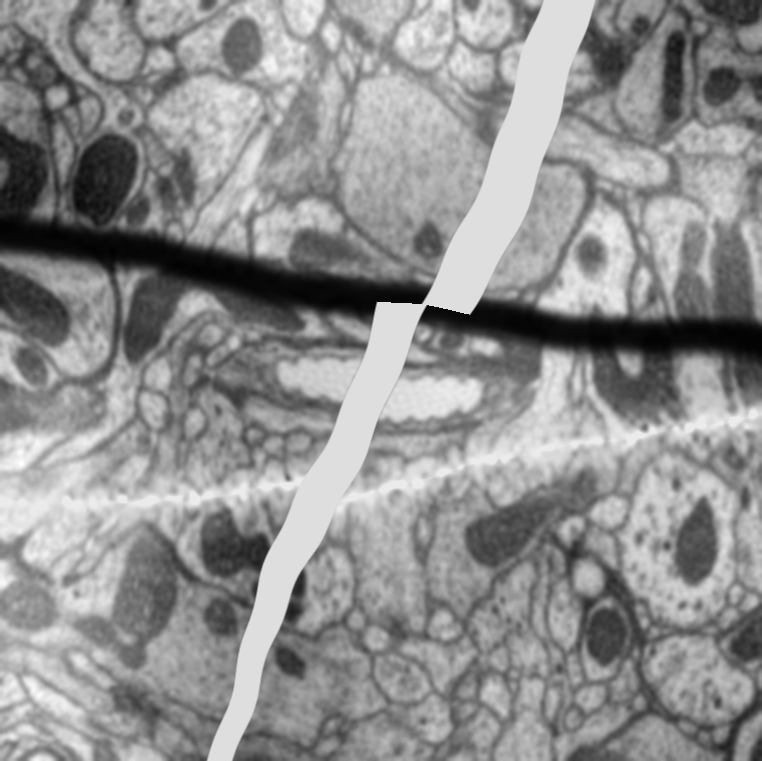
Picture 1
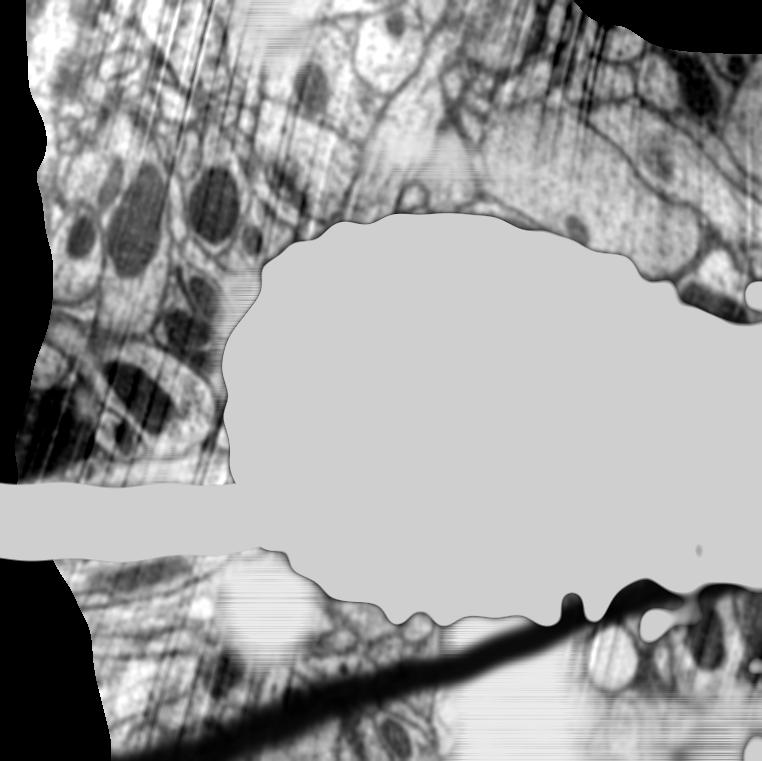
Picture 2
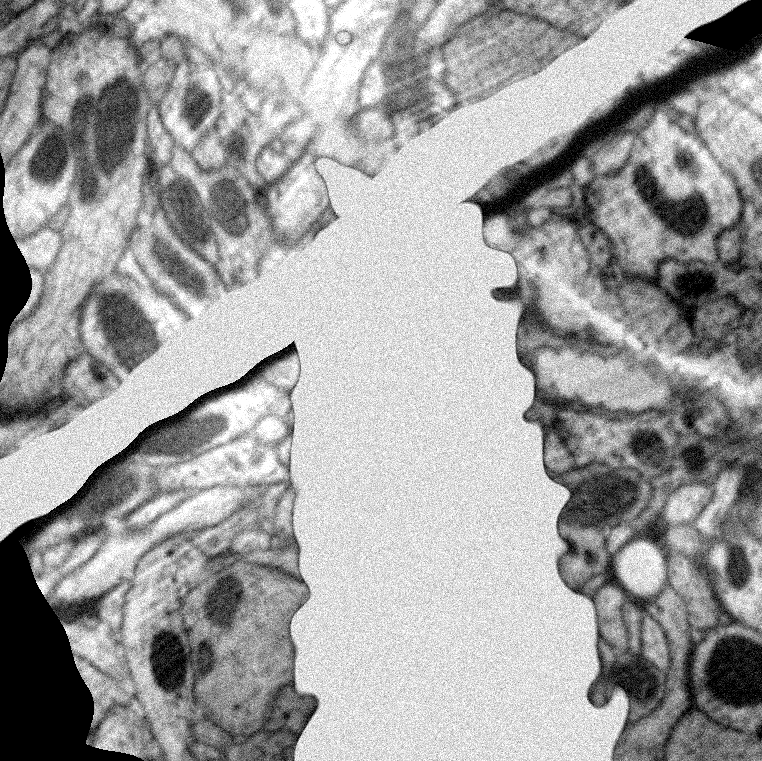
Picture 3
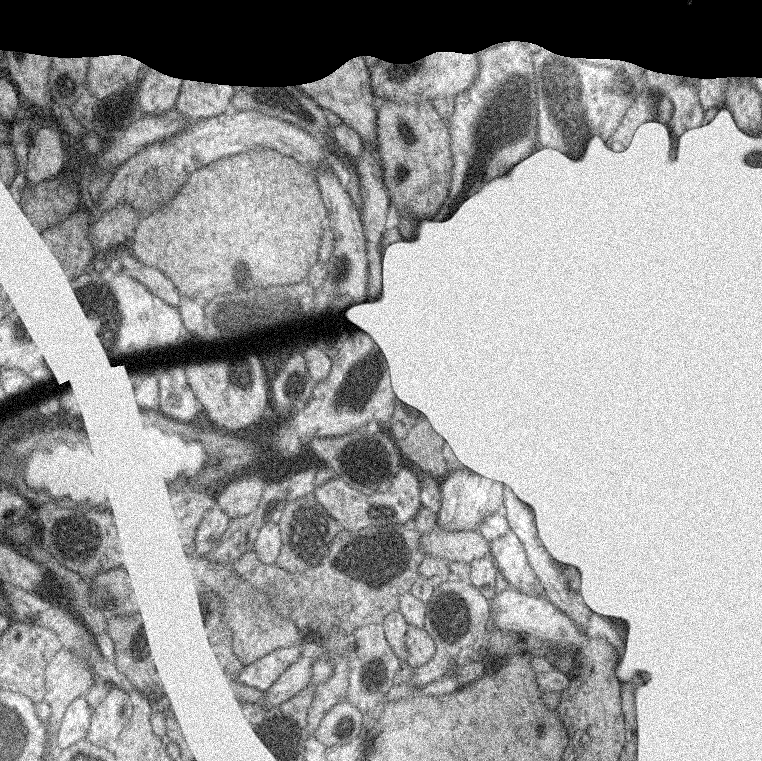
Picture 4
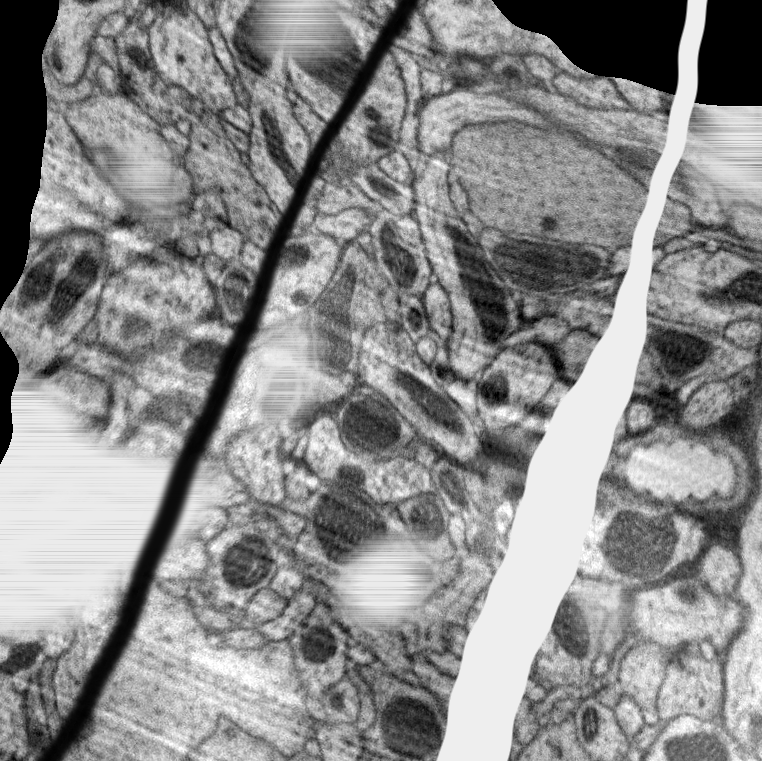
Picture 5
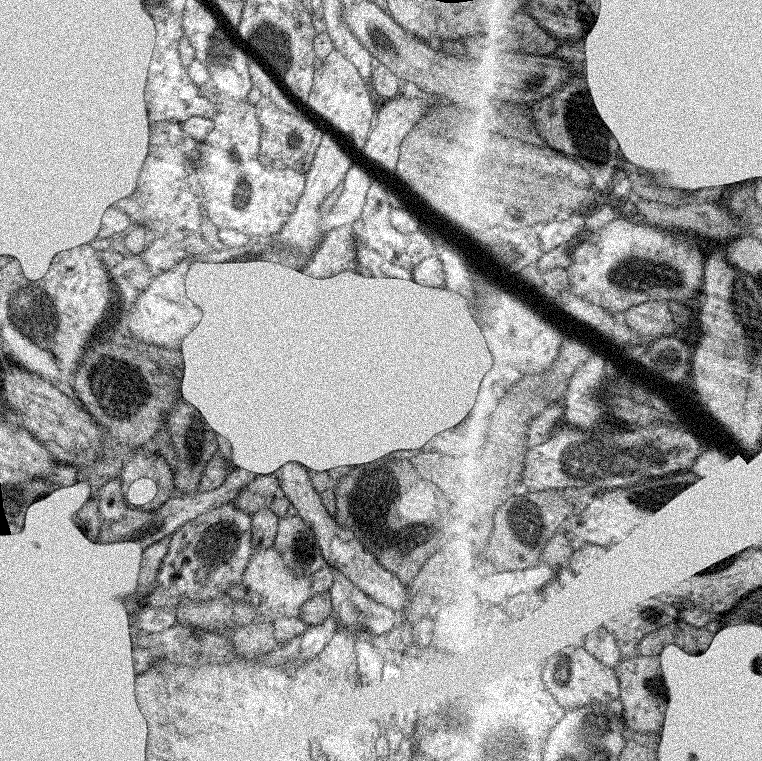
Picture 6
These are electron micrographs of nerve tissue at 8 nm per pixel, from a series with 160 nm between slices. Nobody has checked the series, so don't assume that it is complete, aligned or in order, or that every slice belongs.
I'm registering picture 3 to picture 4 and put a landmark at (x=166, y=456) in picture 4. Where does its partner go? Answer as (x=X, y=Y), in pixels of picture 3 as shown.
(x=617, y=384)

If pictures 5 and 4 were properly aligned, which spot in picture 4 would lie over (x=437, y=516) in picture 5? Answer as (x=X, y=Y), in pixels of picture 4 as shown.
(x=292, y=527)

